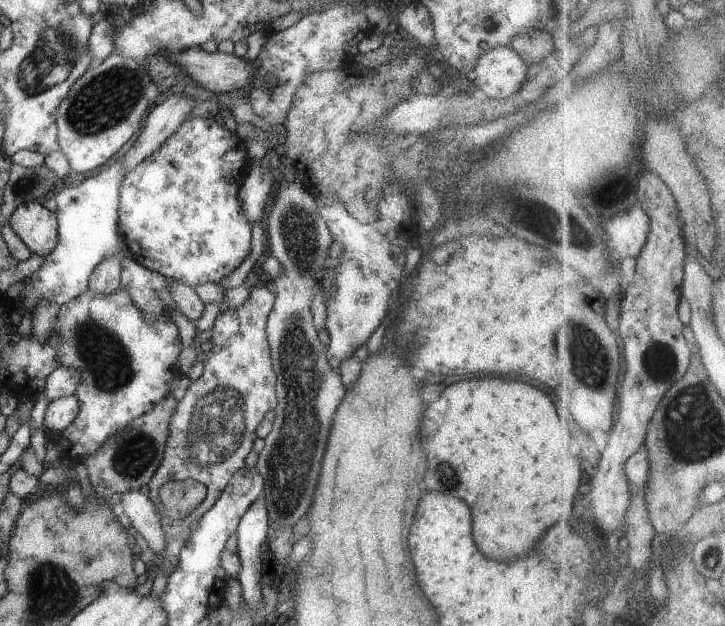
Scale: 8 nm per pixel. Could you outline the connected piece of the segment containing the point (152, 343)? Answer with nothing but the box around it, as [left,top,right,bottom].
[55,285,183,465]

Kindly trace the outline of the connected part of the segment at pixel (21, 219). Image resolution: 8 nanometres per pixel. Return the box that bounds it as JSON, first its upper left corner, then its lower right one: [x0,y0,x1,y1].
[8,200,58,258]

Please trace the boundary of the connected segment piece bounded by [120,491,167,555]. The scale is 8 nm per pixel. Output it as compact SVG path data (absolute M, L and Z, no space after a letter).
M140 491L125 493L122 495L120 506L137 533L146 539L152 555L164 555L167 550L167 539L160 516L149 496Z

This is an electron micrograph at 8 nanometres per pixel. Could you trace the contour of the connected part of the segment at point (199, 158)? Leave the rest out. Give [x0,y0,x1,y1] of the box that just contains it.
[118,116,251,288]

